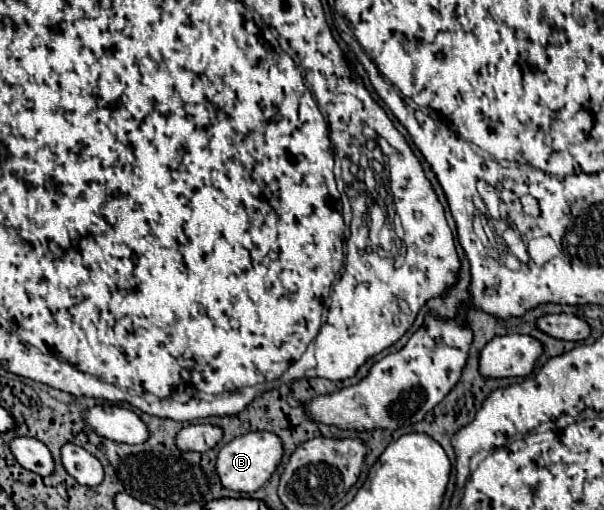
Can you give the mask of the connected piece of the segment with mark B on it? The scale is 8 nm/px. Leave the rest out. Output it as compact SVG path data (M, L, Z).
M249 432L243 436L233 438L229 444L225 444L217 454L217 476L221 484L227 490L241 492L241 494L253 494L257 492L277 470L277 464L283 456L281 440L271 432Z

